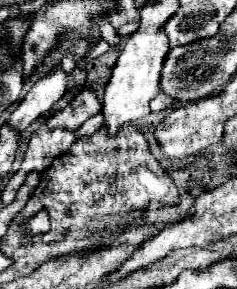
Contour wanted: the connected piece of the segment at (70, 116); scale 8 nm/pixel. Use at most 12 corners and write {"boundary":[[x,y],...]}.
{"boundary":[[92,90],[74,98],[72,106],[54,114],[48,128],[80,128],[100,112]]}

